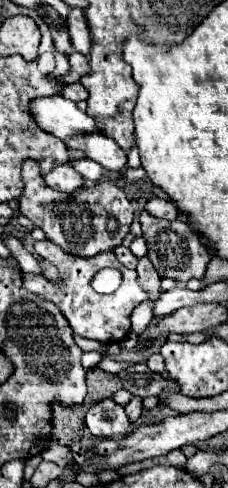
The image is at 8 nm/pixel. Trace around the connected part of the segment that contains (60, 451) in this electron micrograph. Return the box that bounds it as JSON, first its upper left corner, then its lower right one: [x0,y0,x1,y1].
[42,443,72,467]

